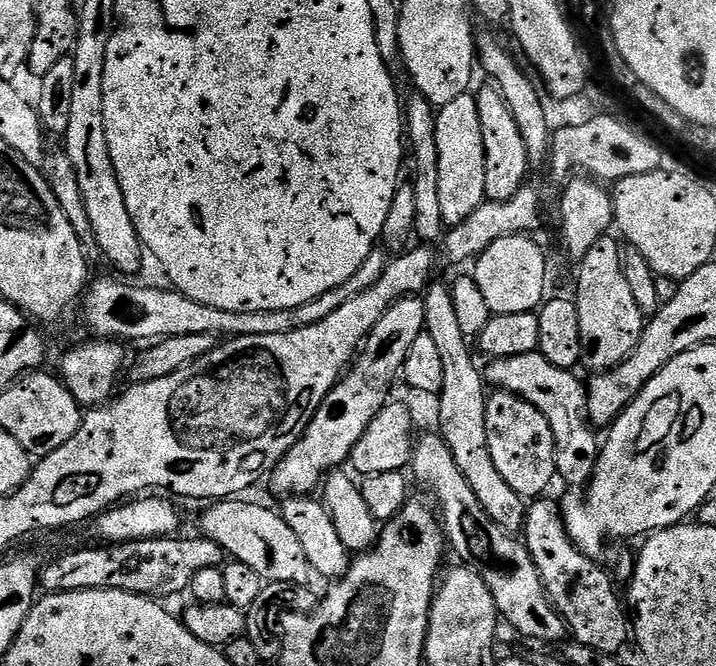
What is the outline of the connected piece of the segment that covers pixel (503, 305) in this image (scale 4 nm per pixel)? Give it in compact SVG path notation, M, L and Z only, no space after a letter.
M528 234L498 238L474 261L474 279L486 306L493 314L522 314L536 312L545 303L544 287L548 284L548 260Z

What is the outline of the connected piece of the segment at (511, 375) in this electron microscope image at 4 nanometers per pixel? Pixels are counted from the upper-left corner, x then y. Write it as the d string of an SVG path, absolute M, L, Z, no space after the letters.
M539 350L530 354L518 354L514 358L505 356L493 359L489 368L486 368L486 380L493 389L501 392L513 392L516 396L521 396L526 402L530 402L550 422L554 430L556 439L556 471L559 479L565 480L572 488L583 489L591 481L592 476L596 473L596 464L600 460L600 449L602 447L601 437L597 429L588 418L588 389L575 375L575 371L567 368L554 366Z

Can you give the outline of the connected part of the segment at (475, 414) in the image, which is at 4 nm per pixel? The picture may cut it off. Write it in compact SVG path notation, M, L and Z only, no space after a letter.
M436 282L427 289L423 302L426 306L424 327L430 334L430 338L434 338L434 342L438 345L438 354L442 357L444 370L444 388L438 393L441 428L439 428L439 431L454 454L454 462L458 462L458 470L462 470L466 482L470 482L470 490L474 490L474 494L478 494L478 502L482 502L486 514L490 514L490 518L494 518L494 522L498 522L498 526L502 526L506 531L513 534L519 533L524 527L524 520L528 517L526 500L525 497L519 496L508 485L506 478L502 478L502 474L498 474L498 466L494 466L494 458L490 458L490 446L486 438L486 406L488 405L489 393L484 392L486 380L482 375L482 368L476 365L476 360L472 357L471 350L468 349L470 338L464 333L461 323L458 322L458 314L454 310L452 293L445 285L443 288L439 282Z

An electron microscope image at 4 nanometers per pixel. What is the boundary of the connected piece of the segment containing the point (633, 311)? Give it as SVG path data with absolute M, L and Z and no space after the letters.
M611 238L602 239L579 261L580 277L576 280L574 299L584 342L583 367L593 368L593 373L616 368L638 346L646 327L644 311L634 302L630 282L626 282L622 248Z

